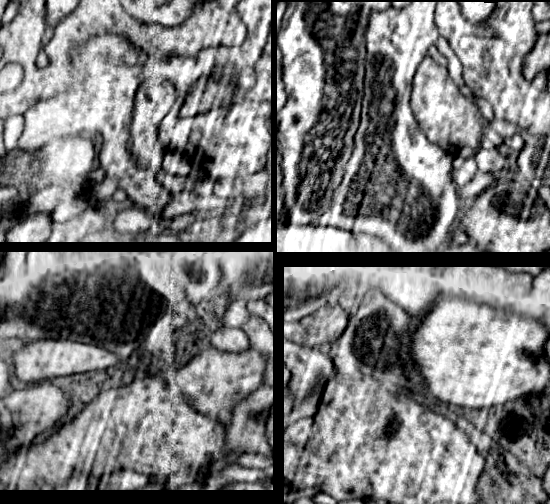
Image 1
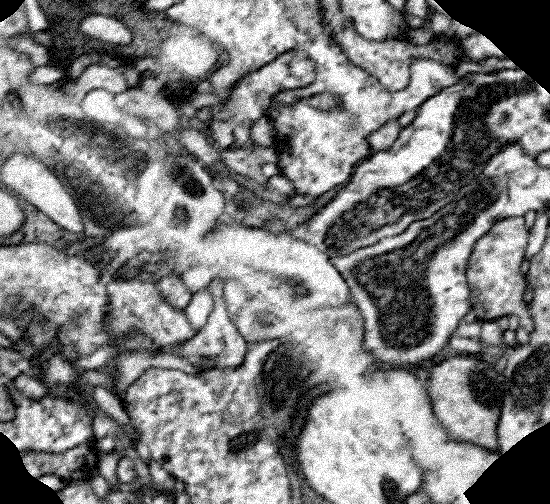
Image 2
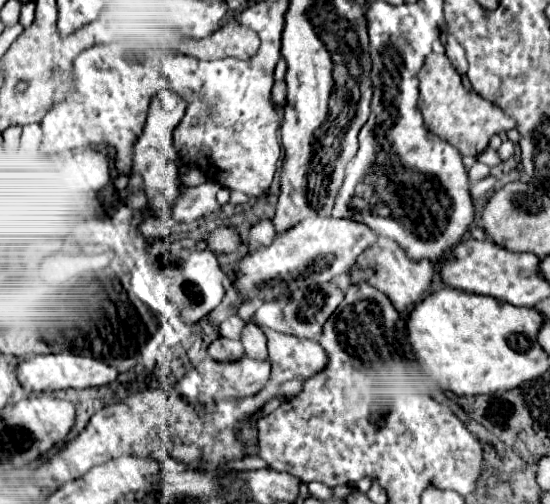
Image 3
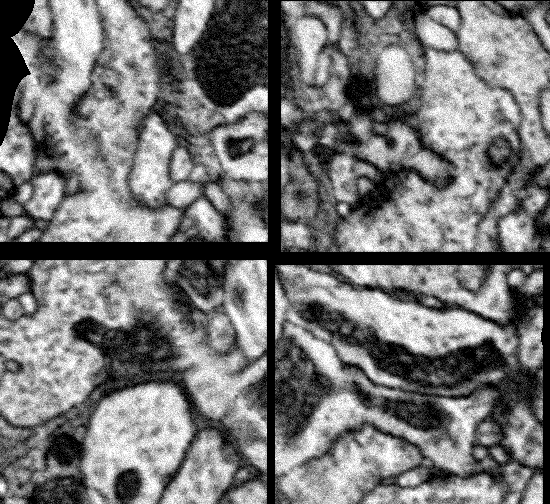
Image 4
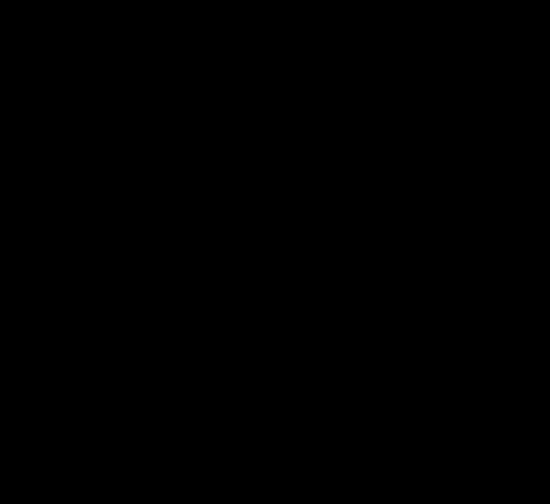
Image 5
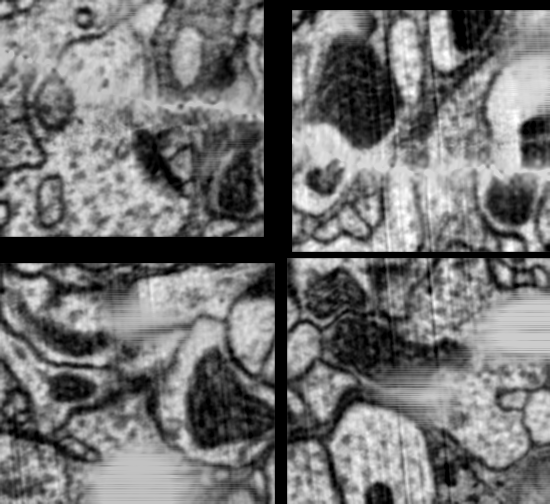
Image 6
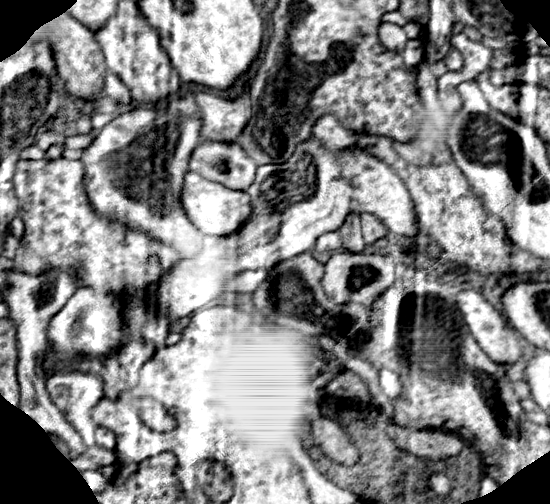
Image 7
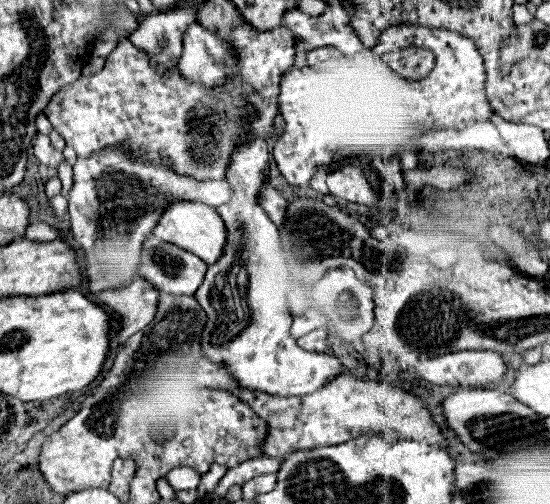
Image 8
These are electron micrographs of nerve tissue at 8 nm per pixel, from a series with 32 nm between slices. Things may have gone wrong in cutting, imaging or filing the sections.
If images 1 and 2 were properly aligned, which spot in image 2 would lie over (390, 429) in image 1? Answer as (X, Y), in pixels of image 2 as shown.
(237, 442)

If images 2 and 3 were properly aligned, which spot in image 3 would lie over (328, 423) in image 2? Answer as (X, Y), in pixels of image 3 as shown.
(426, 338)

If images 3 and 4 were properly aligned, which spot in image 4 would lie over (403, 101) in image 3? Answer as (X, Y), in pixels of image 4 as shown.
(379, 417)

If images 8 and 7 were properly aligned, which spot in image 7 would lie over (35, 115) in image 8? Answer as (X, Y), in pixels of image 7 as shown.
(18, 154)

